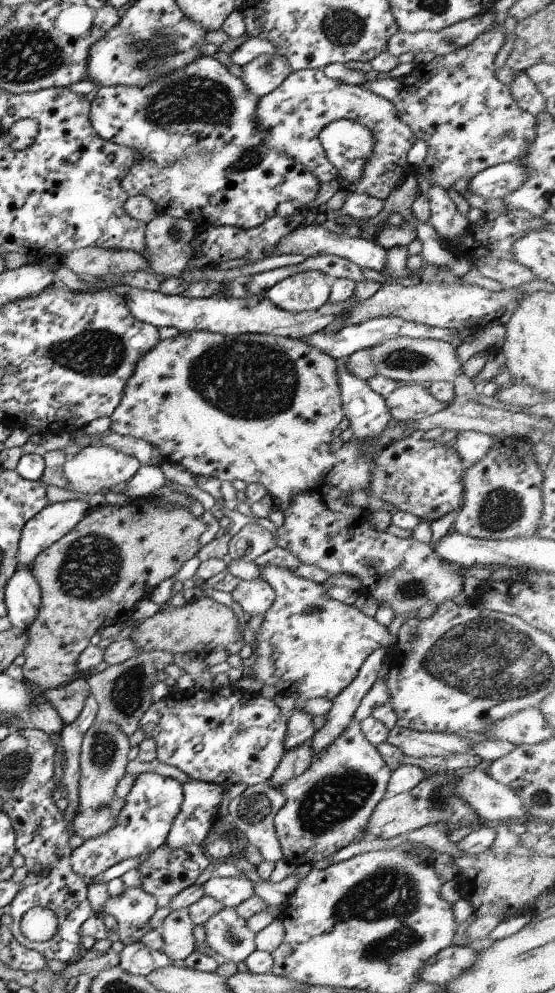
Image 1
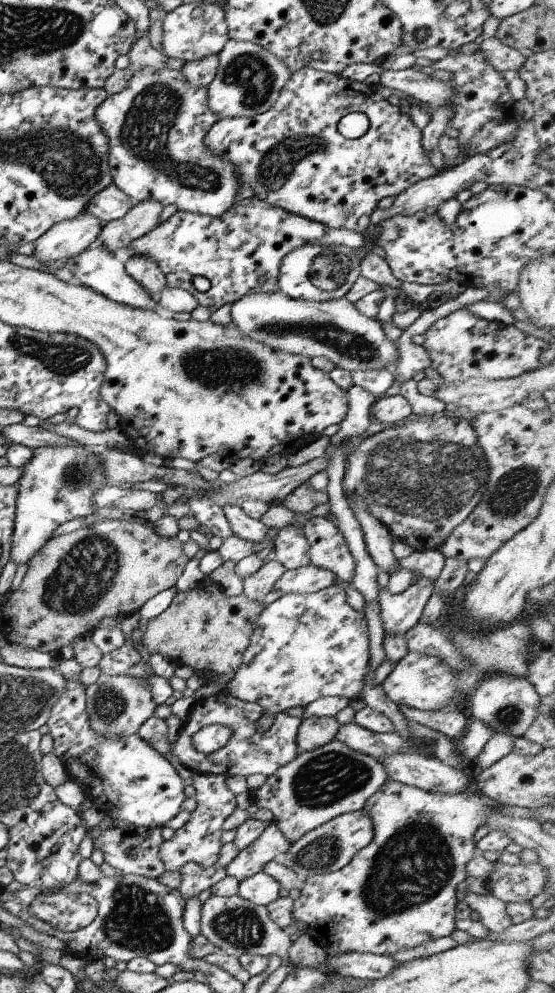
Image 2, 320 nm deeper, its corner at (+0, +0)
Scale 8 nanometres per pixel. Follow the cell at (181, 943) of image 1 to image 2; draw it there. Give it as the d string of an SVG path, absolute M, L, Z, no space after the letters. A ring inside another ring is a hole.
M189 862L179 868L181 875L180 884L177 892L183 898L183 902L187 902L189 898L193 898L203 890L211 888L218 880L225 876L225 867L213 863L209 868L199 868L197 864Z

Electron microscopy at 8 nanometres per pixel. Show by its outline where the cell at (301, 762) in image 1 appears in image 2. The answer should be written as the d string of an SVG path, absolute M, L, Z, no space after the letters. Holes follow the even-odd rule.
M334 717L331 718L305 718L300 722L296 735L298 753L319 748L334 740L340 725Z

